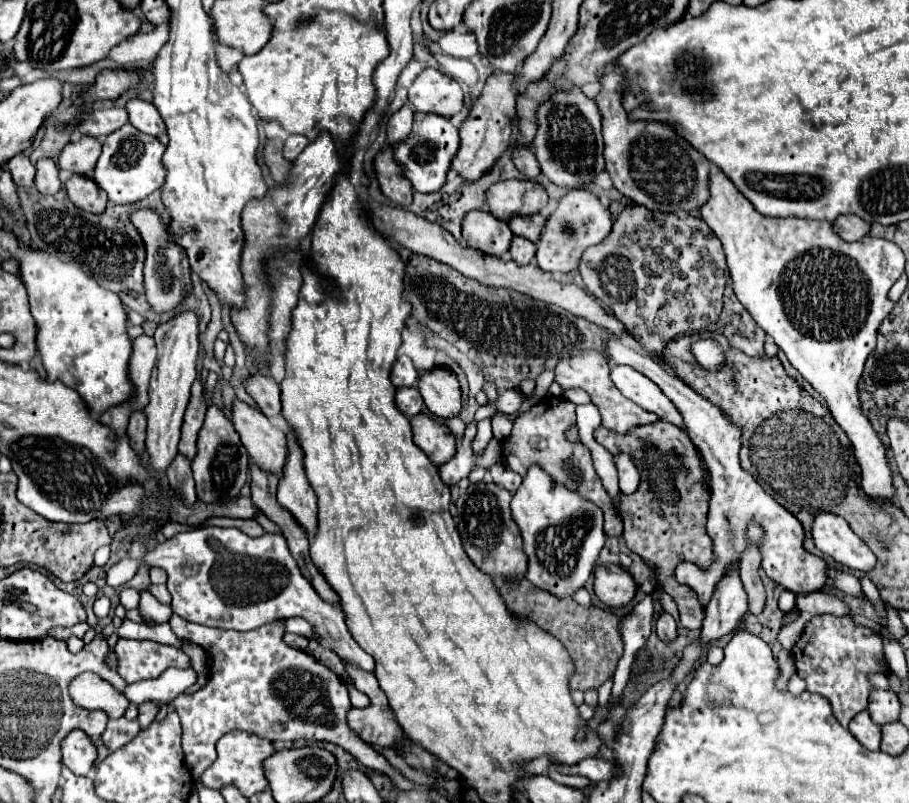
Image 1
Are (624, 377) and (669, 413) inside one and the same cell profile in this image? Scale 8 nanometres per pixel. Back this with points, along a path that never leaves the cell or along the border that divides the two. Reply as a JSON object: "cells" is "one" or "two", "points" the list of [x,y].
{"cells":"one","points":[[648,390]]}

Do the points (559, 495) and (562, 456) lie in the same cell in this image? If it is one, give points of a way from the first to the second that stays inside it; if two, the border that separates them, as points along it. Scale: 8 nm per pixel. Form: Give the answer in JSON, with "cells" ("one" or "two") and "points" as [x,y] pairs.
{"cells":"two","points":[[523,477],[526,476],[531,466],[540,466],[555,484],[565,485],[568,489],[572,489],[573,492],[580,493],[585,500],[598,506]]}

